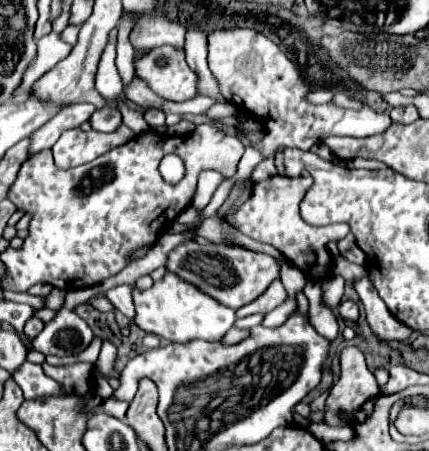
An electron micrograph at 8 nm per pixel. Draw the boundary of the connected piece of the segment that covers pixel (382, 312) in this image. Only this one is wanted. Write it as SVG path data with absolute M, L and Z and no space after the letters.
M368 277L356 281L354 287L356 287L356 293L364 305L366 321L368 321L372 333L380 341L406 341L412 335L410 327L406 327L402 321L398 321L398 319L394 319L394 315L390 315L388 307L378 297L378 293L374 291Z

